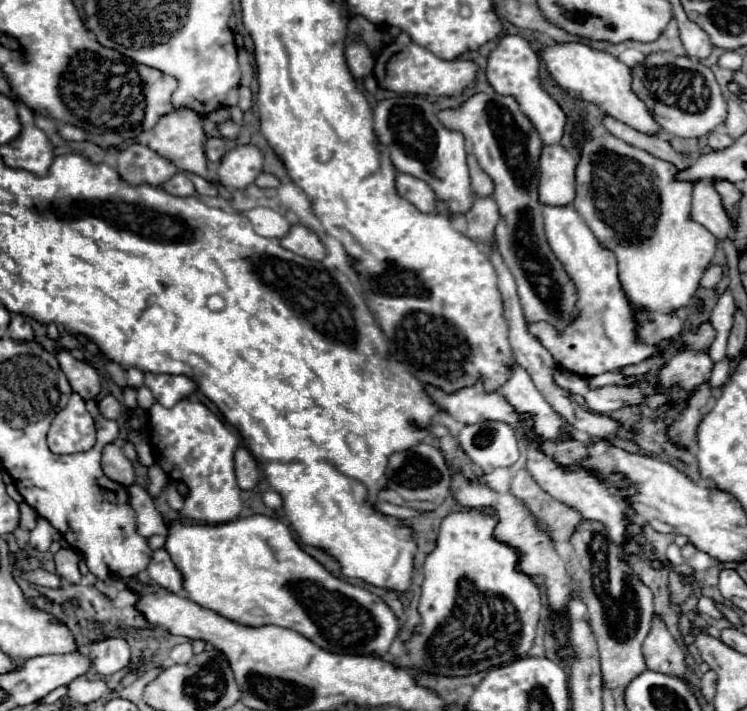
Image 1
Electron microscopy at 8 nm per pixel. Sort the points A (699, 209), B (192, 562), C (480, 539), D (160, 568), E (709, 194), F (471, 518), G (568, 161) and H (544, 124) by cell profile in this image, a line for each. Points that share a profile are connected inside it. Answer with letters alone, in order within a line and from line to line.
A E
B
C F
D
G
H

